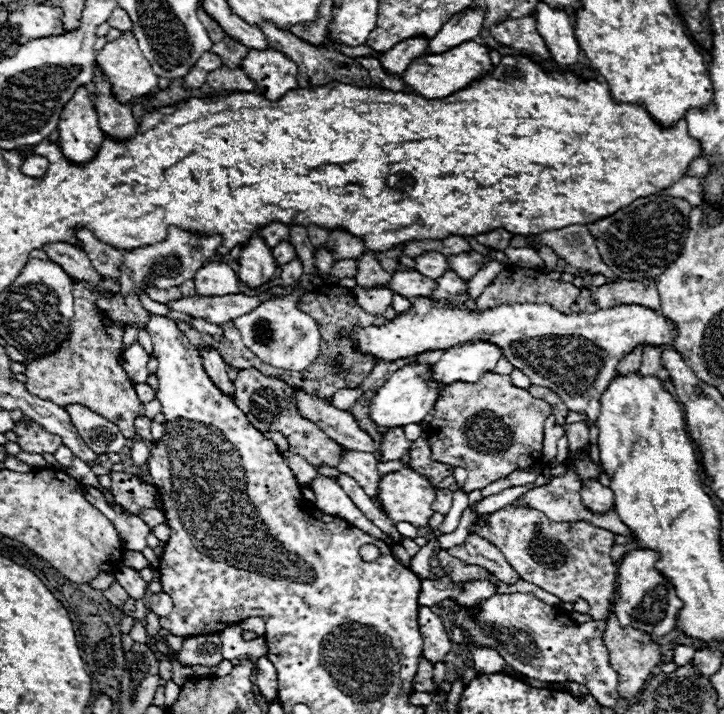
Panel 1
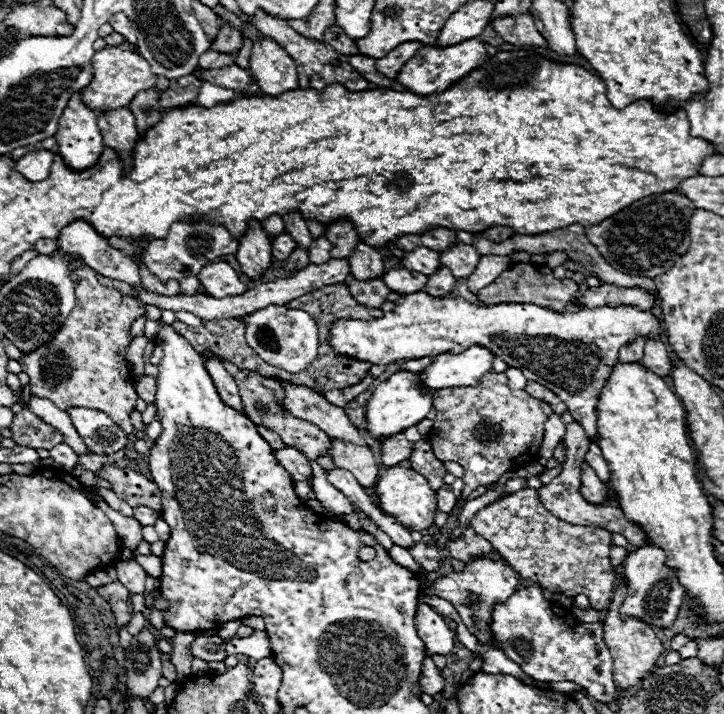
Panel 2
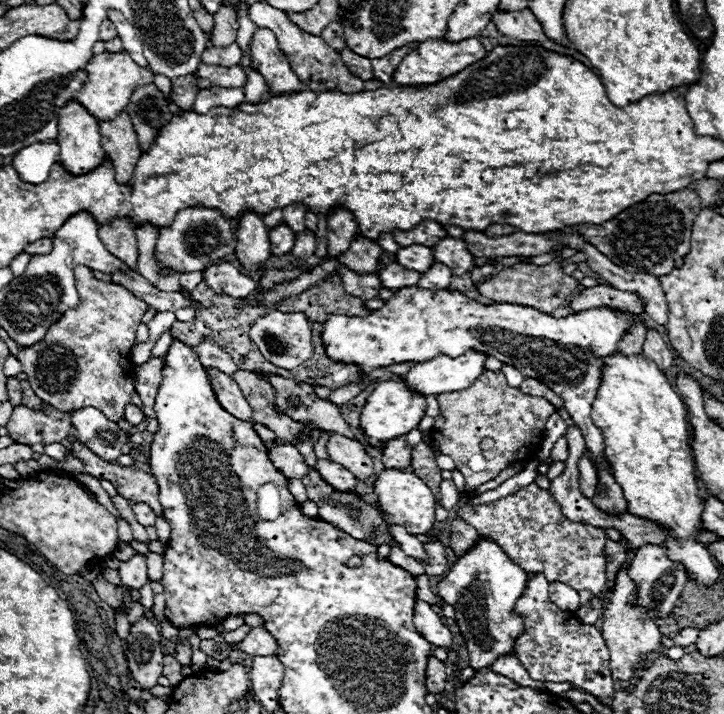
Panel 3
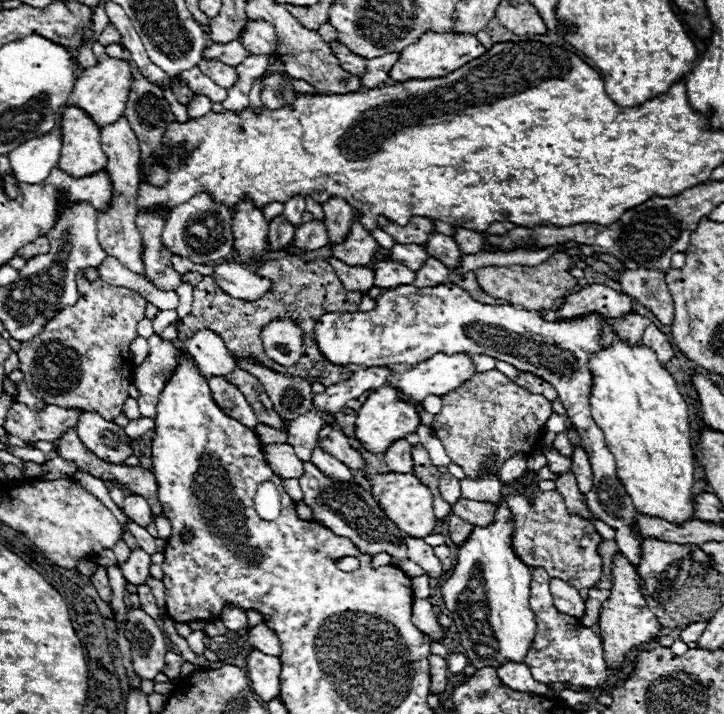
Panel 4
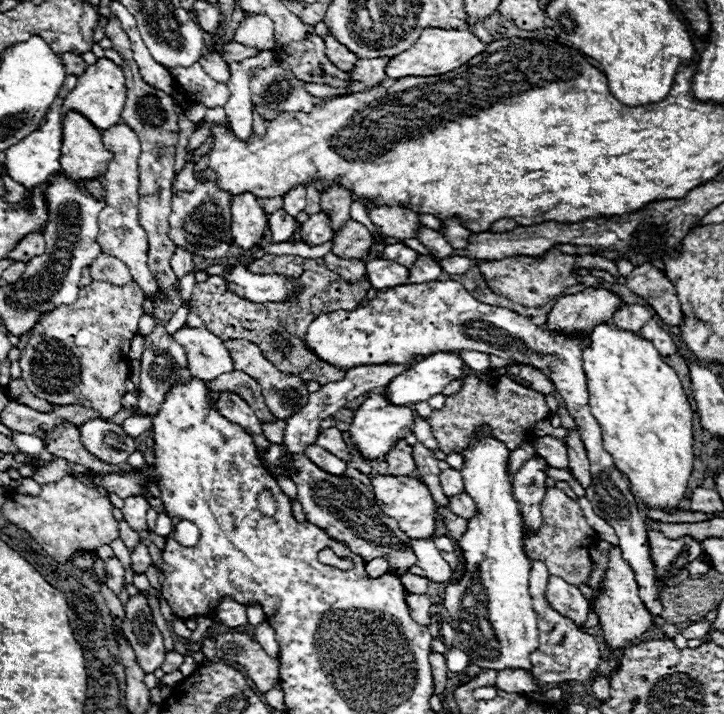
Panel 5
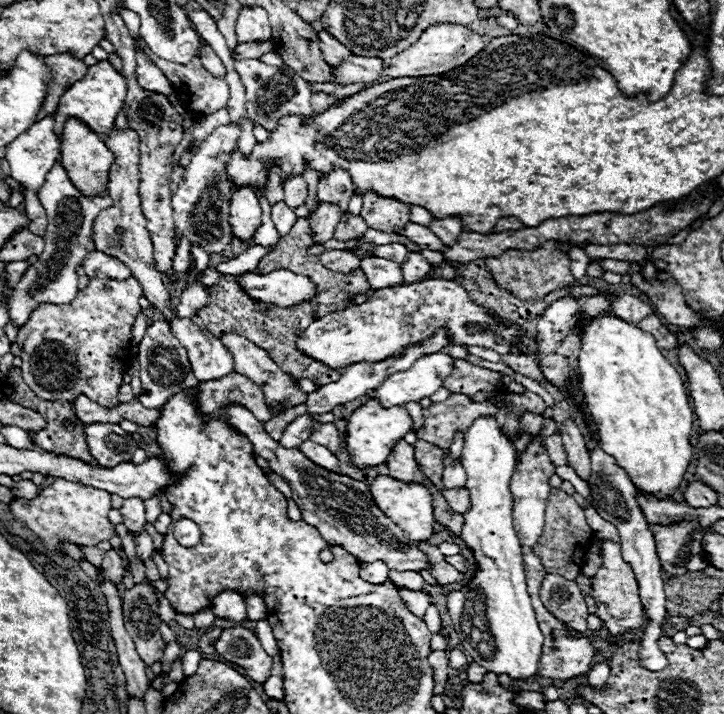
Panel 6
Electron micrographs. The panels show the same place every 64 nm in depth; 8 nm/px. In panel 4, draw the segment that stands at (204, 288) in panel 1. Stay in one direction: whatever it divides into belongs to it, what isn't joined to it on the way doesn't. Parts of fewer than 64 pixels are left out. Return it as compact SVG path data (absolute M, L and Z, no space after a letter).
M220 264L214 270L214 280L218 286L232 298L240 300L260 300L264 294L272 290L272 282L268 278L262 278L250 270L246 270L242 264Z

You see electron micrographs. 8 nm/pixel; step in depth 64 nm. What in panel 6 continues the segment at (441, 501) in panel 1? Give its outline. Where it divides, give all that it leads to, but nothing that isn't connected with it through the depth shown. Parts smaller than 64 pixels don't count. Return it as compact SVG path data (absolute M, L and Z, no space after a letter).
M454 460L450 466L444 468L442 484L444 488L460 488L466 484L466 470L458 460Z

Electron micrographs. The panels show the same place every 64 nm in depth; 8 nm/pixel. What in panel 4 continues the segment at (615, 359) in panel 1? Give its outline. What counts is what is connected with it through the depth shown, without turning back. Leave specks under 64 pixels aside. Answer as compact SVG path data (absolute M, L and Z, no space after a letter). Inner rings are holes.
M448 282L448 284L438 284L436 288L416 288L412 284L406 284L404 288L390 288L384 290L378 298L376 298L376 306L370 312L330 312L318 318L318 322L314 324L314 342L320 346L322 356L336 364L336 366L390 366L390 364L418 364L424 362L428 358L432 358L436 352L444 352L444 354L488 354L492 358L510 362L512 366L516 366L518 370L524 372L532 372L536 376L540 376L542 380L550 382L556 392L558 392L558 400L564 404L576 432L580 432L580 442L582 448L586 450L590 464L592 464L592 490L586 492L586 502L588 508L592 510L592 514L600 520L604 520L608 526L612 526L616 530L616 544L618 550L630 560L630 564L634 568L638 568L642 556L642 540L636 536L636 528L634 528L634 520L638 516L628 492L624 490L624 484L620 484L618 476L616 476L616 468L614 468L614 456L608 452L606 444L604 444L604 434L598 428L598 424L594 422L594 418L590 416L590 390L592 390L592 374L588 370L588 358L592 352L600 350L604 344L608 346L614 338L614 332L608 324L610 320L604 320L600 316L588 316L588 318L578 318L572 322L546 322L540 316L536 316L530 310L524 308L516 308L516 306L490 306L490 304L482 304L478 300L474 300L466 290L462 290L460 286ZM598 330L604 330L604 336L600 340Z

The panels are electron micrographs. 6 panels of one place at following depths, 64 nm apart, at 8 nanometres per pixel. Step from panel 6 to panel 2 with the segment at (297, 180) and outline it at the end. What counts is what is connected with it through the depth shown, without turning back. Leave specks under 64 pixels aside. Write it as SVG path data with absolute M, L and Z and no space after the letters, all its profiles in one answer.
M290 212L288 216L284 216L284 228L298 246L306 246L306 248L312 246L312 236L306 228L306 220L300 218L300 212Z

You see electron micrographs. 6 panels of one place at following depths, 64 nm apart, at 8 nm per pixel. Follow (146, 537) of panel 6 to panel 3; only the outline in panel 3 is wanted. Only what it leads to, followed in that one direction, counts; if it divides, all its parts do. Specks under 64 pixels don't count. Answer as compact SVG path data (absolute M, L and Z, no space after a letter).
M134 554L128 562L120 562L118 572L120 572L122 584L126 584L128 588L140 590L150 580L144 554Z

